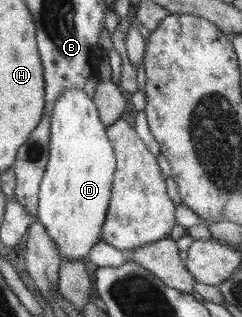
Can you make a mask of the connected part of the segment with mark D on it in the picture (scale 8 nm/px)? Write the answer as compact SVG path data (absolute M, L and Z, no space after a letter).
M65 89L56 100L50 116L49 160L39 187L37 220L46 228L57 245L62 259L87 259L101 237L109 208L112 182L117 166L115 152L107 136L107 128L99 118L93 99L82 89Z

